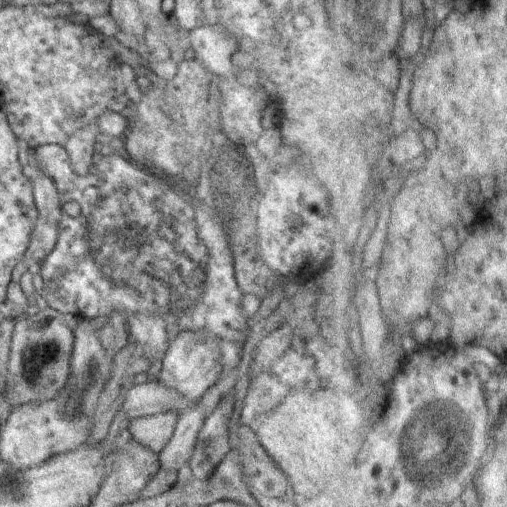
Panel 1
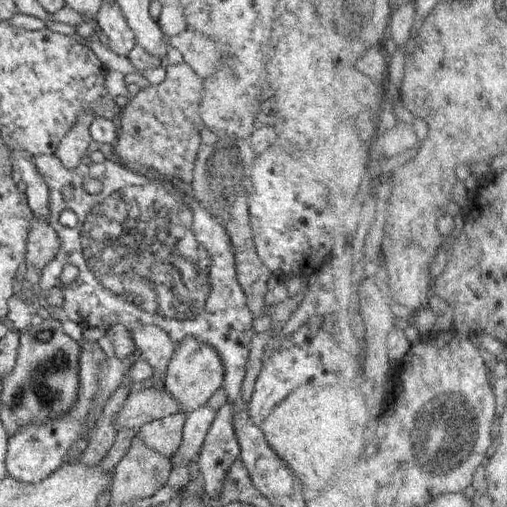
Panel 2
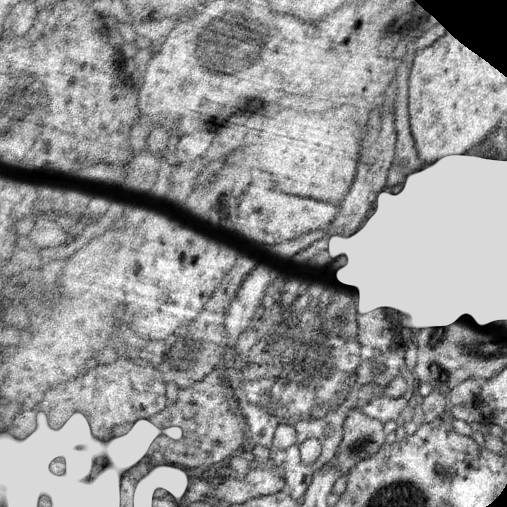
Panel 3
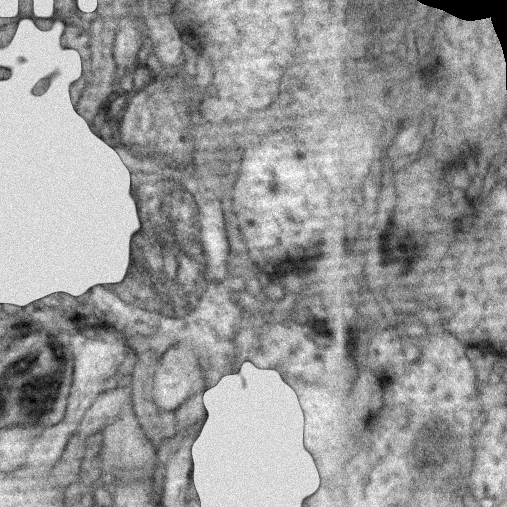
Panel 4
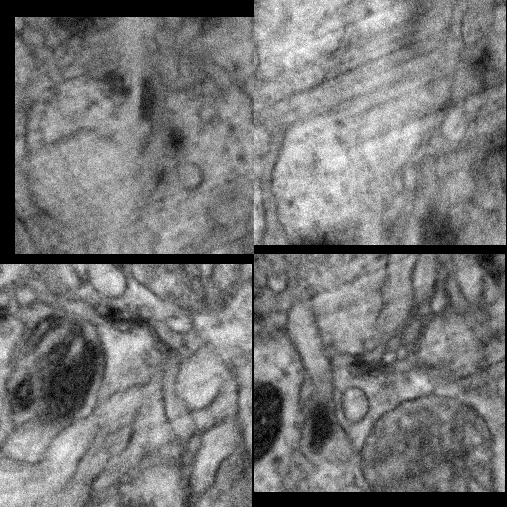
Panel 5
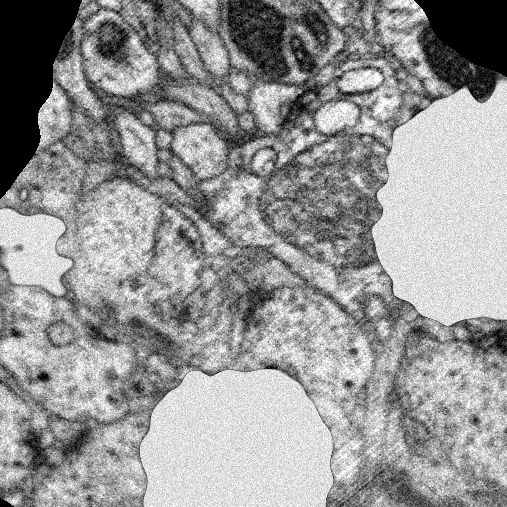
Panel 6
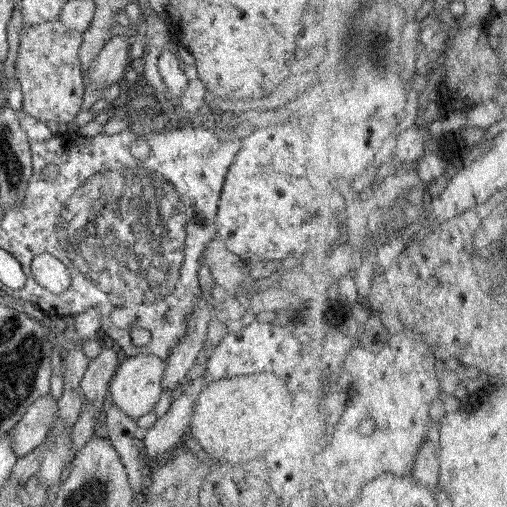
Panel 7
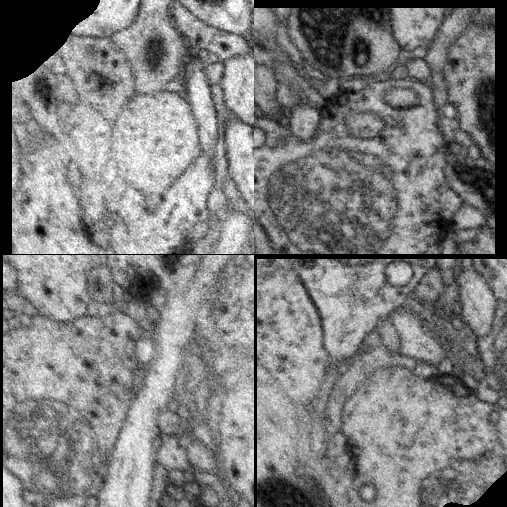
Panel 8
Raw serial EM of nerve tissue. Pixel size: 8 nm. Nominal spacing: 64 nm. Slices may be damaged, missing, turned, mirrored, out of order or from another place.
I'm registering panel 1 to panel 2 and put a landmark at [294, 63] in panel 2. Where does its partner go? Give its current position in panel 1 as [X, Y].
[304, 65]

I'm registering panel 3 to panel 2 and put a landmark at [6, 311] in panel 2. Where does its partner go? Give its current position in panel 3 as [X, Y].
[436, 416]

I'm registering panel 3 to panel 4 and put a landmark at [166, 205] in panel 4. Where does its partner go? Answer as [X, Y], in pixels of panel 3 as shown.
[257, 361]

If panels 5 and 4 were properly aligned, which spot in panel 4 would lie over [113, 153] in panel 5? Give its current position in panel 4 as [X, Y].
[319, 396]

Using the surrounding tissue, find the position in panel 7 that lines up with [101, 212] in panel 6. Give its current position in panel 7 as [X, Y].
[240, 442]

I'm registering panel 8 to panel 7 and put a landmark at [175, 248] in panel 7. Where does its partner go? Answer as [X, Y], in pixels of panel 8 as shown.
[290, 226]

